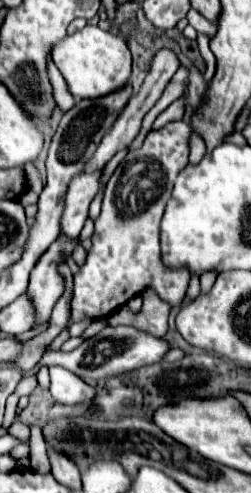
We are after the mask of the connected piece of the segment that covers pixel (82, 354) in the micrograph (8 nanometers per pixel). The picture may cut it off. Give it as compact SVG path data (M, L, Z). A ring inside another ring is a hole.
M106 326L102 332L98 332L94 338L84 340L76 350L64 354L64 352L52 352L48 358L48 364L60 364L62 368L68 368L80 378L92 378L92 380L104 380L116 374L132 372L138 366L148 366L154 362L160 362L162 356L168 352L168 344L160 338L154 338L146 332L140 332L130 326L118 326L110 328Z

